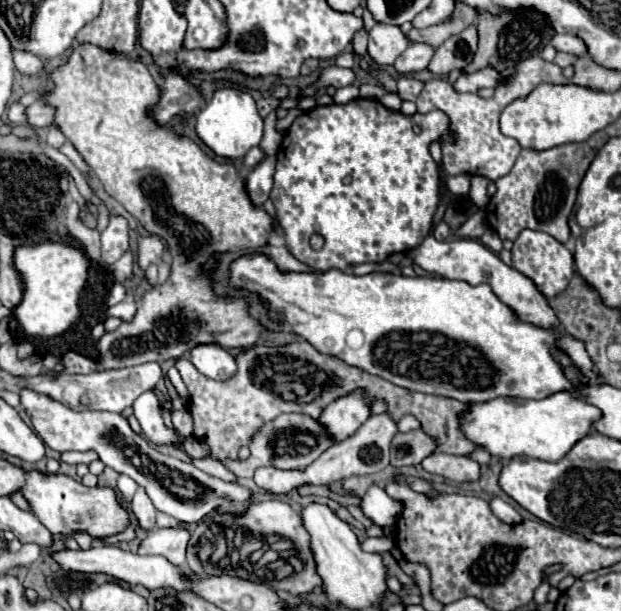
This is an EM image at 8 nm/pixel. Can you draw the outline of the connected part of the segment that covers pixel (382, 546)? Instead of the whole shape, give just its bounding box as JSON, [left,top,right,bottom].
[361,536,394,553]

